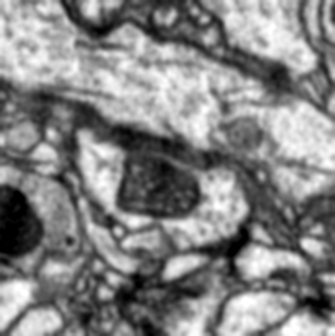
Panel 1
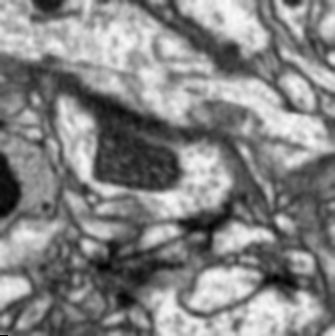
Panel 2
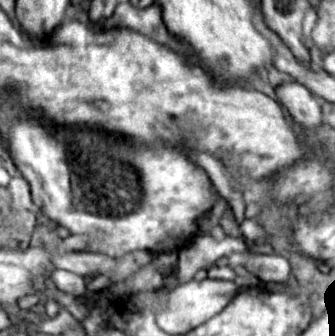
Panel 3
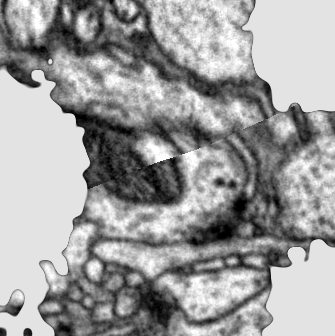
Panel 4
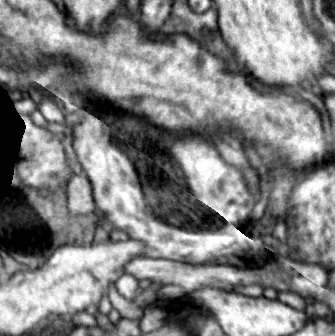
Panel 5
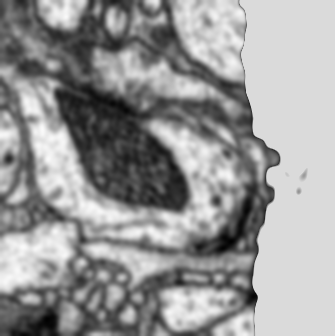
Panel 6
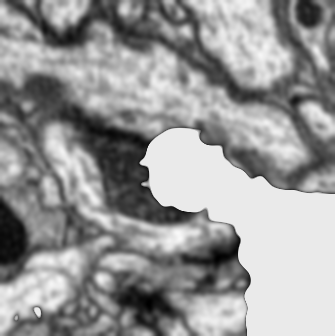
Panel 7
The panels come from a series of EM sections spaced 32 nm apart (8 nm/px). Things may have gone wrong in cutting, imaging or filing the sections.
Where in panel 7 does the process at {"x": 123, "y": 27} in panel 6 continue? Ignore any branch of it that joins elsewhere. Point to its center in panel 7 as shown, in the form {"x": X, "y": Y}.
{"x": 129, "y": 8}

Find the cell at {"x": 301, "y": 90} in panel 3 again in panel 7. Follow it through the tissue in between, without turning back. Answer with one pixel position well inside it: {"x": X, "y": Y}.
{"x": 322, "y": 125}

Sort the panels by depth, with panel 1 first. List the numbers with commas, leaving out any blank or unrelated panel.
1, 2, 3, 7, 5, 4, 6

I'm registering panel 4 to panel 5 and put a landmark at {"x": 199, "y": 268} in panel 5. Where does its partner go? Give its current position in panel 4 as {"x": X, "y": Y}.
{"x": 157, "y": 248}

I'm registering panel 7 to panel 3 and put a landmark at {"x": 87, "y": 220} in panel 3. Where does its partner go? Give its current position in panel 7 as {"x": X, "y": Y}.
{"x": 124, "y": 220}

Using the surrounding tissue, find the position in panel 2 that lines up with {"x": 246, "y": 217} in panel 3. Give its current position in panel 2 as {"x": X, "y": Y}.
{"x": 277, "y": 207}

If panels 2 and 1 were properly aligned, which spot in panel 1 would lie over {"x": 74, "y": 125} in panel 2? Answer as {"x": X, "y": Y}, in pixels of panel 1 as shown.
{"x": 95, "y": 155}

